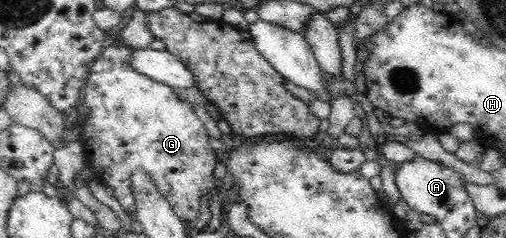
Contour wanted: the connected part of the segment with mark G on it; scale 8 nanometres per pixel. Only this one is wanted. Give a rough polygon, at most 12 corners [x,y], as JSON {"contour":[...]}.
{"contour":[[111,45],[89,67],[80,139],[95,179],[136,211],[142,169],[179,218],[221,181],[176,89]]}

